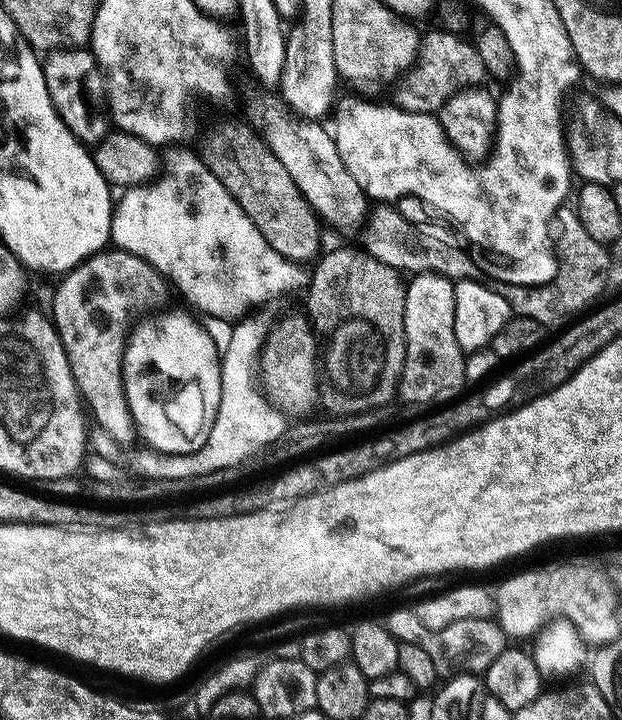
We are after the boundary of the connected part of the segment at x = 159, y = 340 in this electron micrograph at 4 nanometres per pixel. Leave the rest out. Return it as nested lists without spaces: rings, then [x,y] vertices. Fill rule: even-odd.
[[[172,314],[170,316],[160,316],[157,320],[148,320],[145,324],[137,323],[134,331],[129,335],[128,345],[124,347],[124,393],[128,399],[128,409],[132,415],[133,425],[138,429],[138,436],[141,436],[143,443],[149,449],[166,456],[181,456],[196,452],[206,442],[210,434],[210,426],[214,426],[214,418],[219,406],[220,394],[220,375],[221,375],[222,356],[216,352],[216,344],[208,337],[208,332],[204,328],[199,328],[188,316]]]

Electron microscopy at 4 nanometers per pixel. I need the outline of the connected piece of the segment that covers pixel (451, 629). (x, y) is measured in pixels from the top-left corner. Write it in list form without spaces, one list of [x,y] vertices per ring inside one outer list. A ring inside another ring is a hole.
[[[415,607],[396,608],[388,617],[383,617],[382,623],[390,630],[394,639],[401,644],[422,646],[426,654],[434,661],[437,677],[451,678],[465,674],[483,674],[488,671],[490,662],[498,658],[506,647],[506,637],[495,619],[466,618],[463,622],[450,622],[442,630],[430,630],[430,626],[422,626]]]

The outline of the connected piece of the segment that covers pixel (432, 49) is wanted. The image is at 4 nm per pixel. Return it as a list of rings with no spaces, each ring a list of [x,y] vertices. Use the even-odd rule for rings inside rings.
[[[455,31],[424,32],[414,67],[410,68],[399,85],[395,103],[408,112],[439,113],[442,105],[458,90],[468,89],[468,82],[486,76],[482,58],[475,45],[460,38]]]

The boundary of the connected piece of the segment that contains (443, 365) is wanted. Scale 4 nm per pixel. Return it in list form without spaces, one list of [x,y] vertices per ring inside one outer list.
[[[421,271],[411,279],[404,293],[404,369],[400,372],[398,396],[408,404],[428,404],[433,400],[433,405],[443,406],[466,388],[466,353],[454,338],[456,285],[439,271]]]

